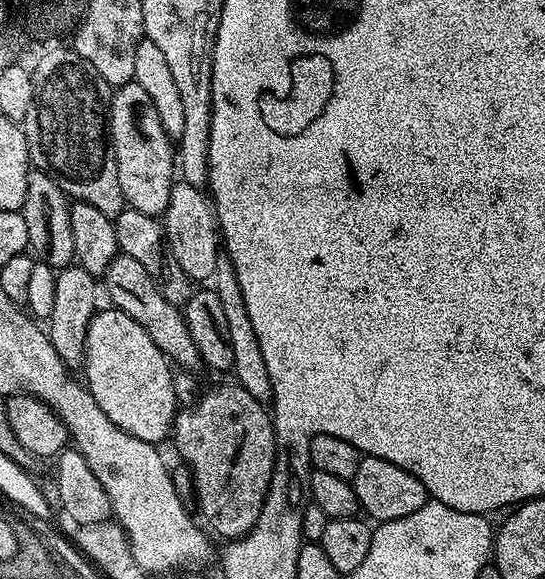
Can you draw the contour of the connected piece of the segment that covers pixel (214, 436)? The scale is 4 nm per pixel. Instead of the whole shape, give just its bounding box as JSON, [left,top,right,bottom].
[171,382,277,541]

